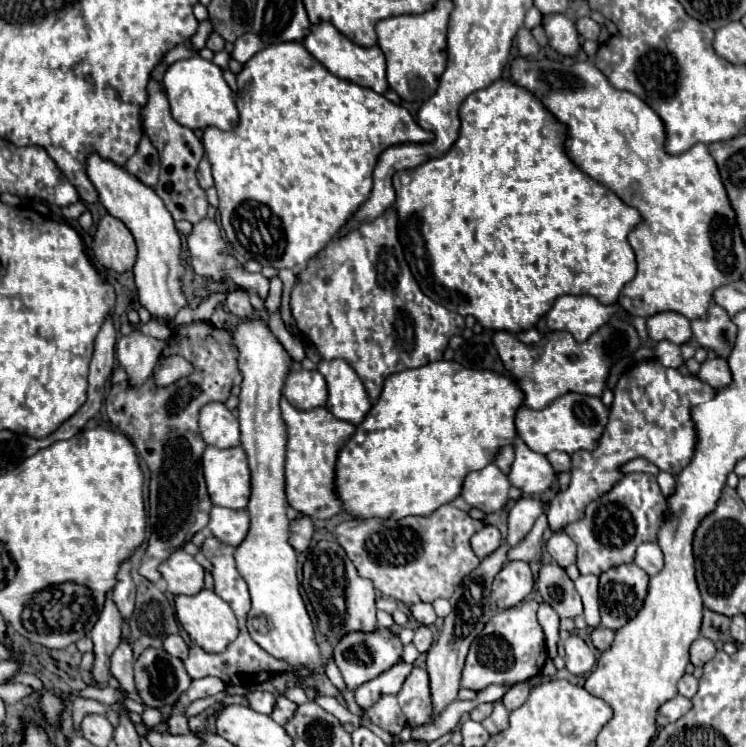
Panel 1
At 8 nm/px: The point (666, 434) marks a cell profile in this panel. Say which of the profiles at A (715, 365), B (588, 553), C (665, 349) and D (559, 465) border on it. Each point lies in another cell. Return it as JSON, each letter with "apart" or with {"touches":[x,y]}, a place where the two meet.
{"A":{"touches":[705,383]},"B":{"touches":[591,501]},"C":{"touches":[663,364]},"D":{"touches":[570,462]}}

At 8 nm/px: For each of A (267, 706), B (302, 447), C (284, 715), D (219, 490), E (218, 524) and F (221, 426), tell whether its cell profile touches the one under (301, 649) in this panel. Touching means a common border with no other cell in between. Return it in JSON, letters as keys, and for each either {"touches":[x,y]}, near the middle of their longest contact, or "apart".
{"A":"apart","B":{"touches":[285,448]},"C":"apart","D":{"touches":[249,474]},"E":{"touches":[248,527]},"F":{"touches":[239,427]}}

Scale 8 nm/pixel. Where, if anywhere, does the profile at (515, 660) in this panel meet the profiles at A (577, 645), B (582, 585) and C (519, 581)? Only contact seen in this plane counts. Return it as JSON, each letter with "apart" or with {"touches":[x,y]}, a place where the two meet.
{"A":"apart","B":"apart","C":{"touches":[513,605]}}

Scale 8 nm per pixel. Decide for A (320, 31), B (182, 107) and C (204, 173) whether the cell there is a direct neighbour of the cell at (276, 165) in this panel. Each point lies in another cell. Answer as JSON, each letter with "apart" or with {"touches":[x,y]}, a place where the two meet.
{"A":{"touches":[336,75]},"B":{"touches":[232,127]},"C":{"touches":[210,170]}}

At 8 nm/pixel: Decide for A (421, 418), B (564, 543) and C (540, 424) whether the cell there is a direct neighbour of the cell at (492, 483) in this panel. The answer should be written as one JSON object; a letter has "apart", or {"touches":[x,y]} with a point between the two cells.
{"A":{"touches":[472,471]},"B":"apart","C":"apart"}

